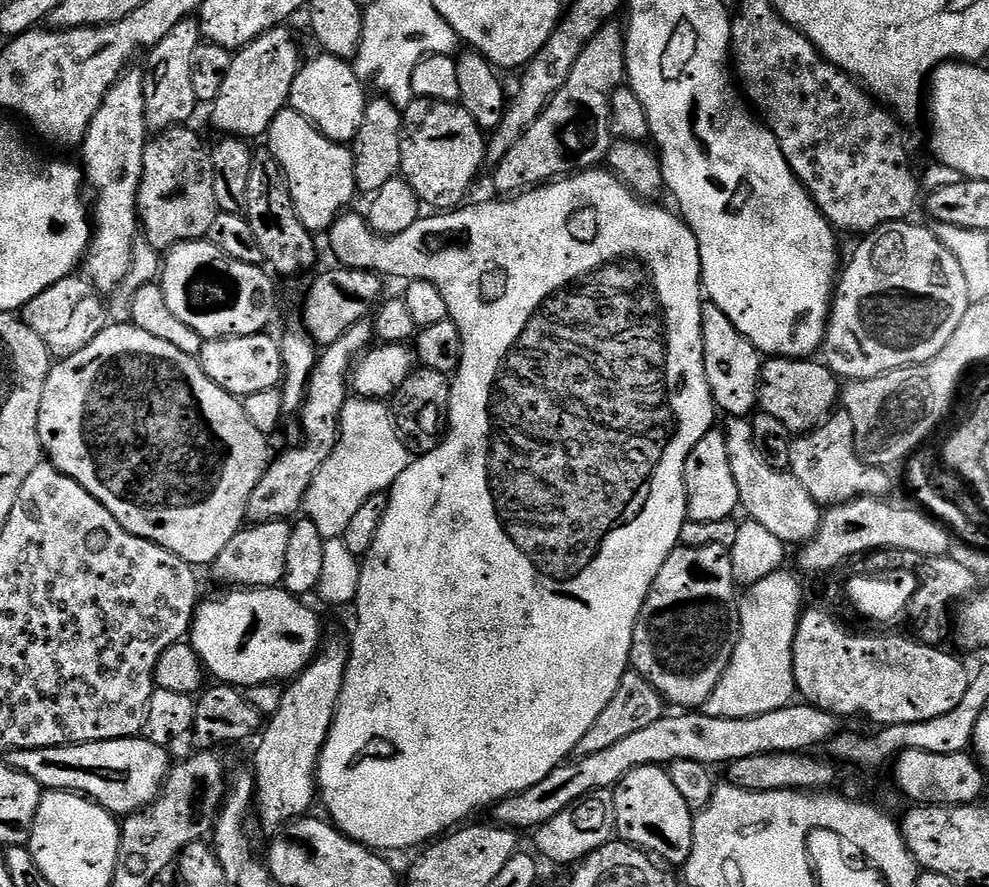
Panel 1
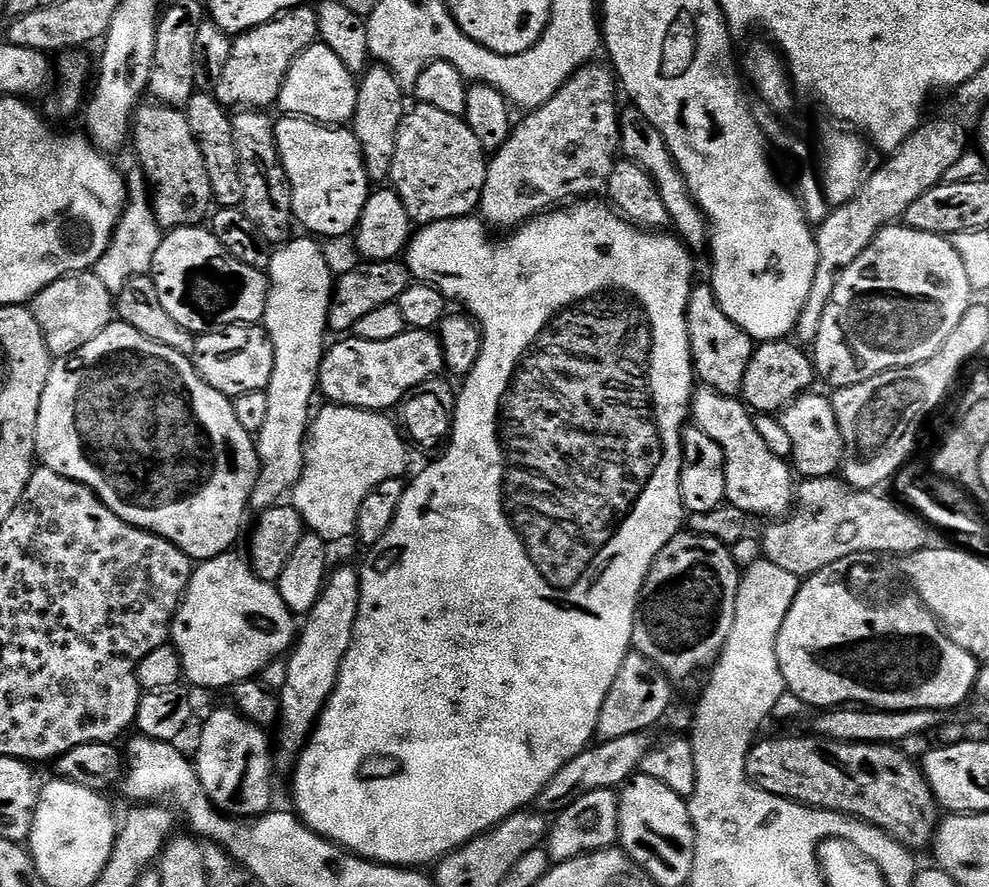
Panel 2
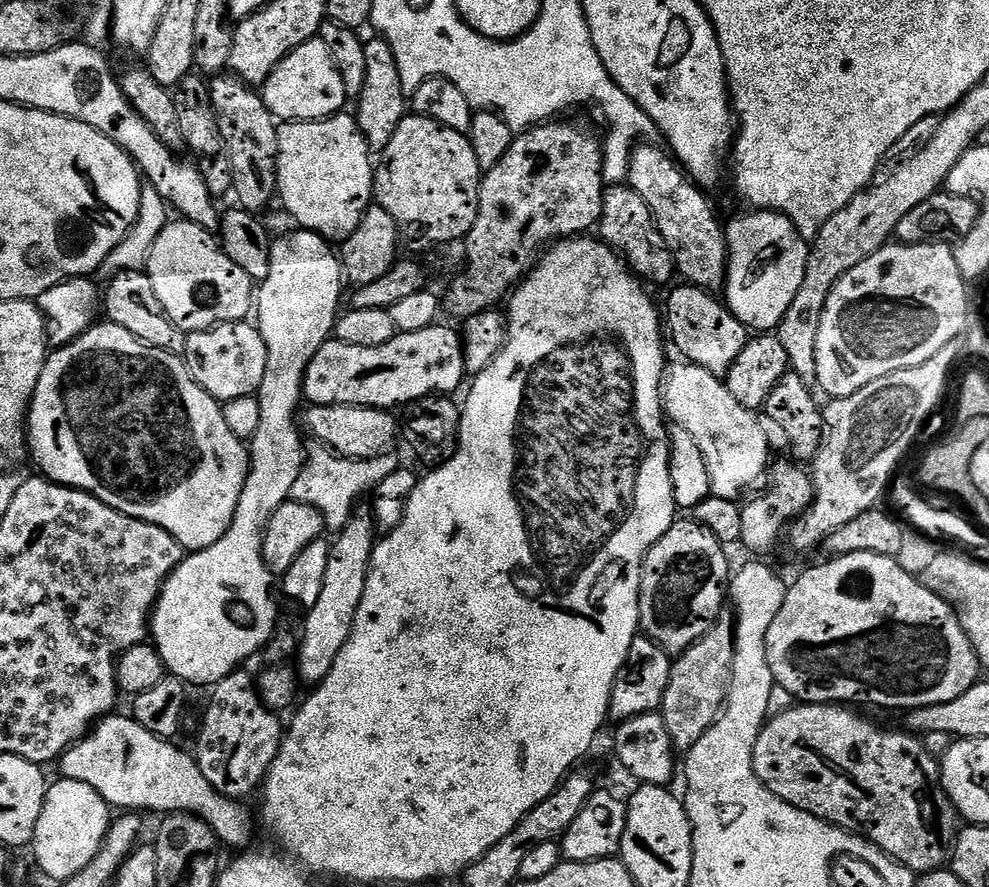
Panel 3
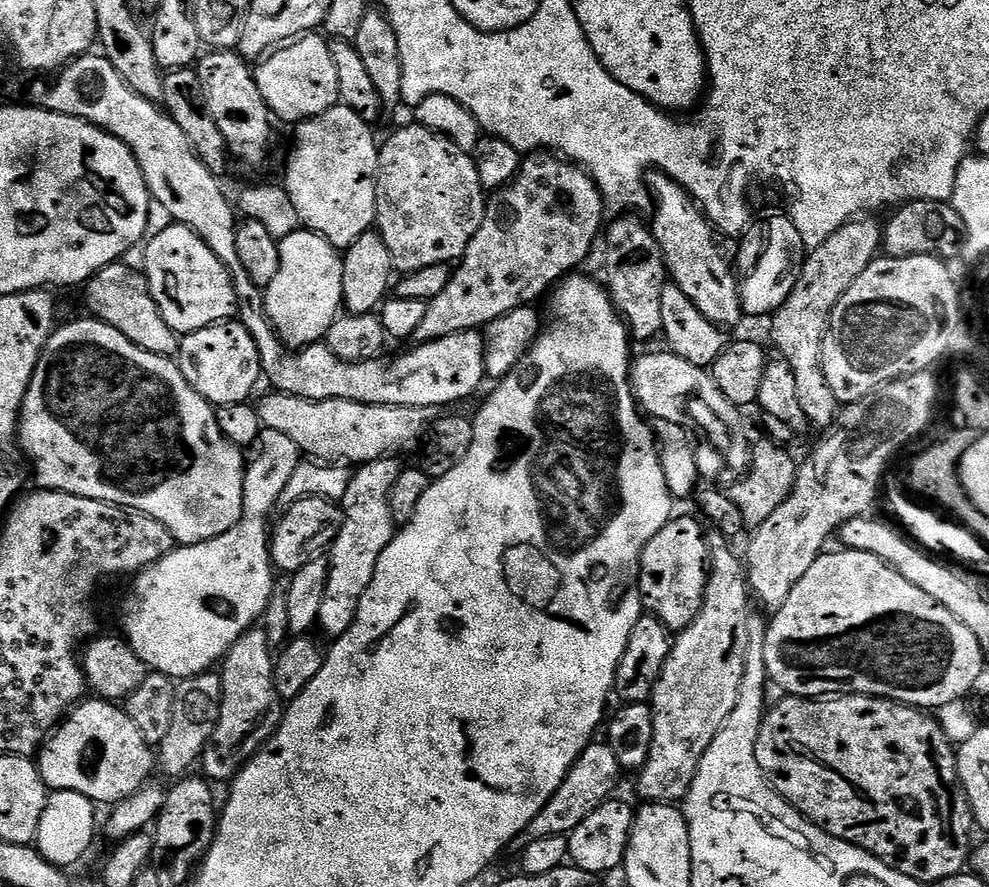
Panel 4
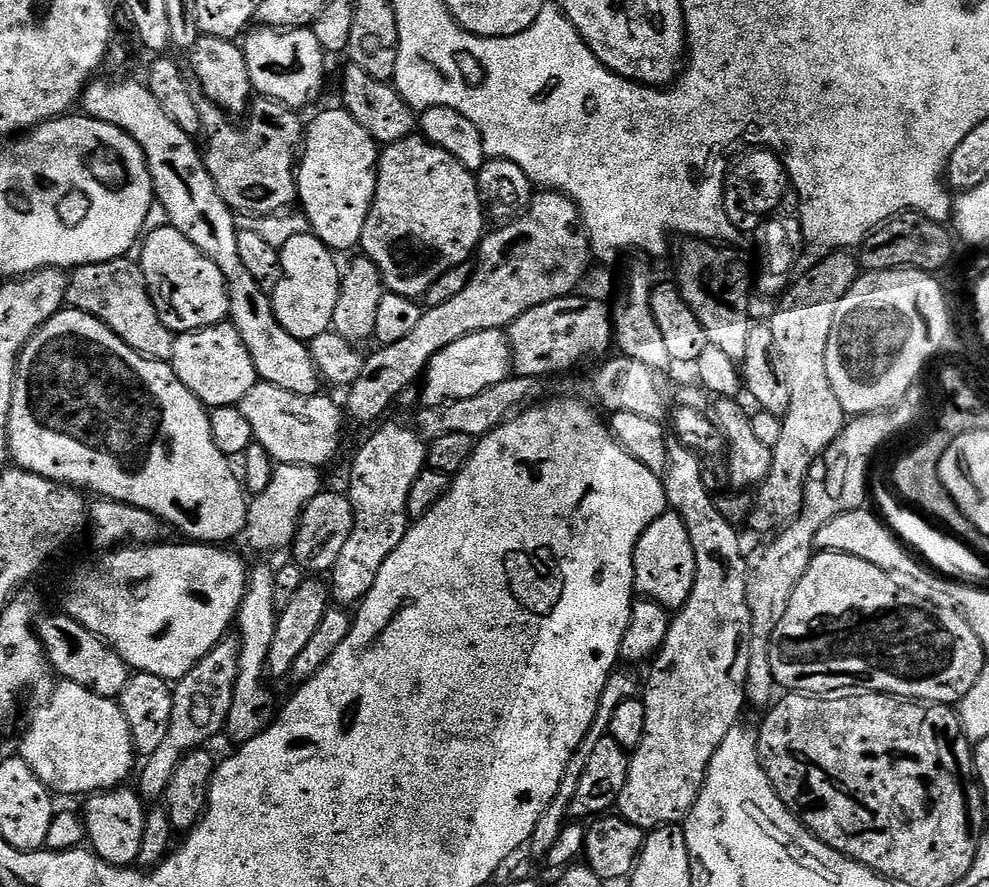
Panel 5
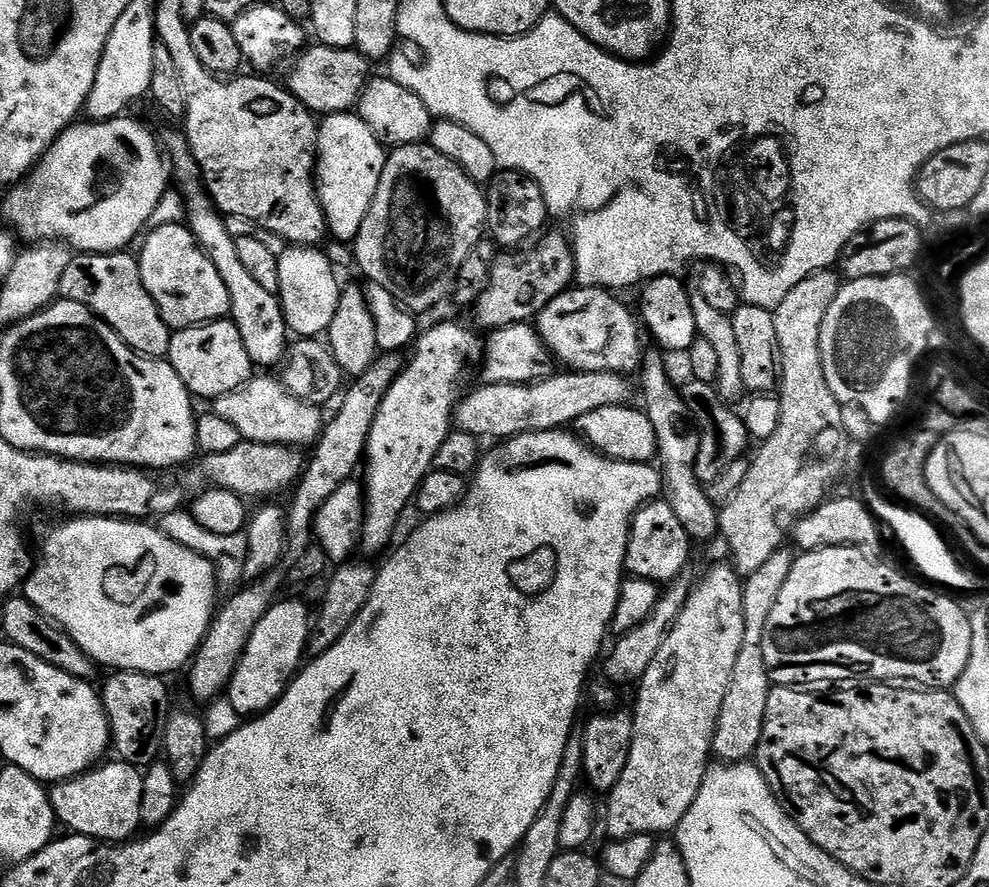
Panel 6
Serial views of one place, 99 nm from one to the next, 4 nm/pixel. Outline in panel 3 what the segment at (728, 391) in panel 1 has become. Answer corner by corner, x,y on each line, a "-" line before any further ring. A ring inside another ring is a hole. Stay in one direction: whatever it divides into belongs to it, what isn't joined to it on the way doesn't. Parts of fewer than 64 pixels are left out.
687,282
681,285
681,288
673,287
673,292
668,296
666,328
671,343
672,340
676,343
677,350
684,355
681,357
687,363
702,366
702,370
710,370
710,374
715,376
727,377
742,350
746,350
750,330
732,313
723,299
715,300
712,297
715,295
709,289
695,288

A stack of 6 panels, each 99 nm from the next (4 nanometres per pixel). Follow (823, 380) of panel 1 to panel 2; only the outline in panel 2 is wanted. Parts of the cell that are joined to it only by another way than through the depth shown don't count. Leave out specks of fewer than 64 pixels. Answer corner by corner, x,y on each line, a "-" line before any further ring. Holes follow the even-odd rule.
785,338
782,340
766,340
757,343
752,350
752,357
750,358
750,366
746,366
746,378
742,382
742,390
740,396
745,405
753,413
756,414
776,414
791,402
797,400
799,396
804,395
813,387
812,383
817,383
818,377
814,367
814,360
811,355
808,356
799,348
799,343
791,344
791,339

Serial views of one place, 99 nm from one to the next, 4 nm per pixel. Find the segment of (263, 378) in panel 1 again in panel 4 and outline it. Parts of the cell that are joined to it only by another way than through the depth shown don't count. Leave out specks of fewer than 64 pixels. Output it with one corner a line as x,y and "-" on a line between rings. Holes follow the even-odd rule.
236,318
219,324
211,324
197,332
187,333
180,341
178,363
186,382
190,382
192,389
213,406
247,401
251,397
248,395
255,390
256,383
262,380
258,346
246,330
246,326

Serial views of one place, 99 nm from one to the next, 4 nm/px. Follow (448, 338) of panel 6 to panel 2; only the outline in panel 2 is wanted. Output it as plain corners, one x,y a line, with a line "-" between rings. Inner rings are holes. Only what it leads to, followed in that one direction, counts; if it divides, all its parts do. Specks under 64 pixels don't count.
352,566
333,567
324,581
318,602
314,602
312,609
303,617
302,627
286,656
286,686
282,686
278,693
280,744
278,740
278,751
274,756
277,765
291,765
300,755
328,699
332,697
346,650
350,650
350,642
354,638
359,605
359,571

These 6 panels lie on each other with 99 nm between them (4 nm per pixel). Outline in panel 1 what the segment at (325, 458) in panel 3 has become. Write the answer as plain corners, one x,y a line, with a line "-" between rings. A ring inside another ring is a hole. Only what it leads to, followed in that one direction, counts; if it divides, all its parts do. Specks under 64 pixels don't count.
350,398
345,402
340,415
340,439
336,442
336,448
322,466
322,470
318,470
314,482
310,482
310,490
306,490
302,505
303,515
310,522
314,522
314,526
318,526
318,534
322,534
325,542
339,540
353,521
354,514
358,514
358,509
366,506
370,498
387,493
398,477
408,469
409,463
410,449
400,438
391,407
378,400

